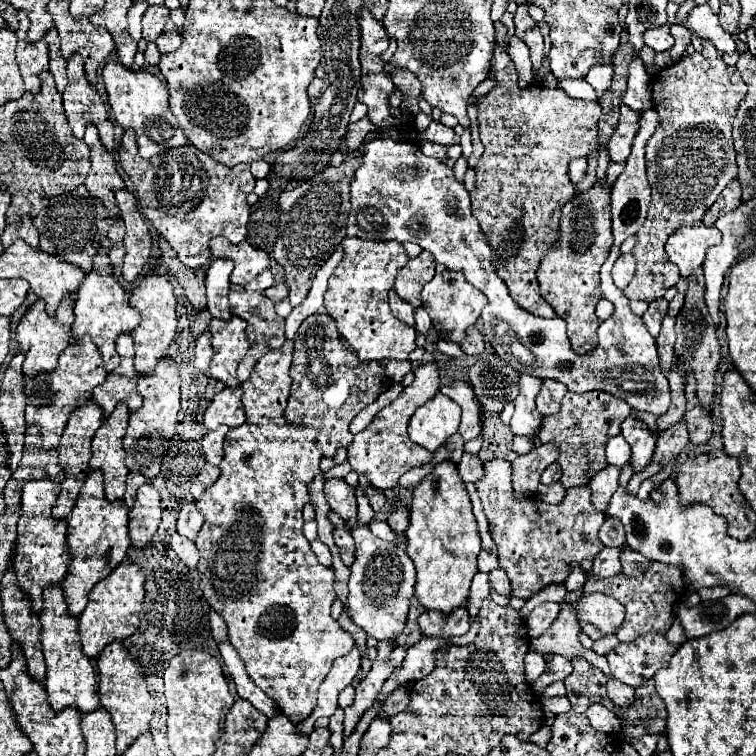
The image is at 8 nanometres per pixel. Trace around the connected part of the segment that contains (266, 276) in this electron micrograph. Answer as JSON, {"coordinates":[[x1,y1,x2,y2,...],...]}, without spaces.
{"coordinates":[[264,270,264,272,258,274,252,282,248,282,244,288,246,288,246,290,254,290,254,292,264,292,264,290,270,288,270,286,274,286,274,276,272,276,270,270]]}

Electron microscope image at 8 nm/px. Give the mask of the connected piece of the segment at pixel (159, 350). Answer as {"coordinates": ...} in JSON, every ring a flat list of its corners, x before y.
{"coordinates":[[146,276,130,296,130,304,142,316,140,326,132,332,134,348,136,348,136,372,148,374,156,368,160,358,166,356,168,346,176,334,176,296,166,276]]}

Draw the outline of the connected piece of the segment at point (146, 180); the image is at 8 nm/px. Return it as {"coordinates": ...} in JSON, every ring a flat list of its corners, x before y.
{"coordinates":[[132,130,124,132,118,154,124,172,138,192,140,210,176,250,182,264,194,270,210,266,212,256,208,242,214,236,226,236,228,240,233,240,233,244,246,240,250,216,246,196,256,184,248,164,238,164,234,168,224,166,192,144,172,148,164,158,160,154,156,158,144,160,138,154,138,144]]}

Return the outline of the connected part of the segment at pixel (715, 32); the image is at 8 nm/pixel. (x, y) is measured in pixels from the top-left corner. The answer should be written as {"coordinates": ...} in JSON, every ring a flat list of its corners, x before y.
{"coordinates":[[708,4,696,5,688,14,688,30,698,34,703,39,708,39,716,50,722,54,734,54,736,52,736,42,734,38,722,30,718,16,710,10]]}

